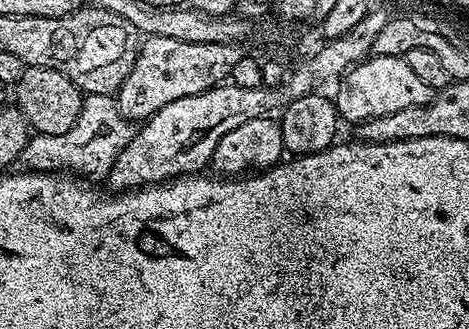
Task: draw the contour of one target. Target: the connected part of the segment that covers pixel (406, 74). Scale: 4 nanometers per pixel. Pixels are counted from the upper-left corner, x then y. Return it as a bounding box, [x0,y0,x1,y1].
[333,56,433,122]

